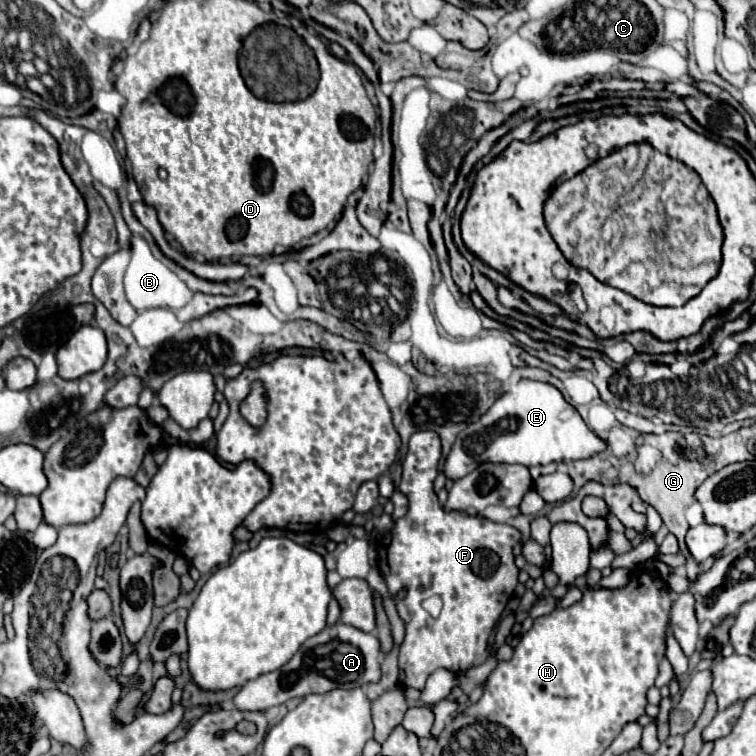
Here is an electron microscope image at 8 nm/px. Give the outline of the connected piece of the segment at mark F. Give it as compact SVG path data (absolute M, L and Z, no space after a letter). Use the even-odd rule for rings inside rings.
M419 431L409 439L407 457L403 461L403 477L399 491L409 499L409 511L397 521L393 531L376 545L379 553L379 571L385 577L389 595L395 597L405 589L405 597L397 601L399 617L405 623L405 641L399 647L399 683L403 687L425 689L427 677L435 669L449 669L455 675L465 673L471 667L485 663L491 657L489 637L495 629L497 619L501 617L509 597L515 591L519 569L513 561L513 545L521 541L521 533L511 525L499 525L485 517L471 517L457 511L445 511L437 495L433 493L433 481L437 477L437 465L441 459L441 441L433 431ZM431 595L443 597L443 611L439 619L433 619L423 607L421 601Z

